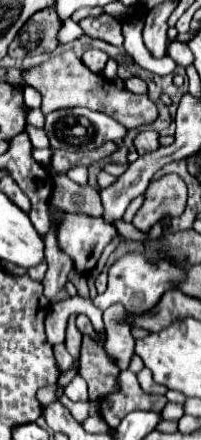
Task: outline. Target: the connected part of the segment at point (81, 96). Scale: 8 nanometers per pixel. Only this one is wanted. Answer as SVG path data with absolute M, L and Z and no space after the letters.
M62 52L58 56L50 56L46 62L24 68L22 70L24 84L30 84L42 94L42 112L50 114L60 108L74 108L74 106L86 106L90 110L104 112L118 120L126 128L138 128L144 124L152 124L158 118L158 108L148 96L138 96L134 92L128 92L124 88L118 88L108 78L94 74L84 66L84 62L74 52Z

